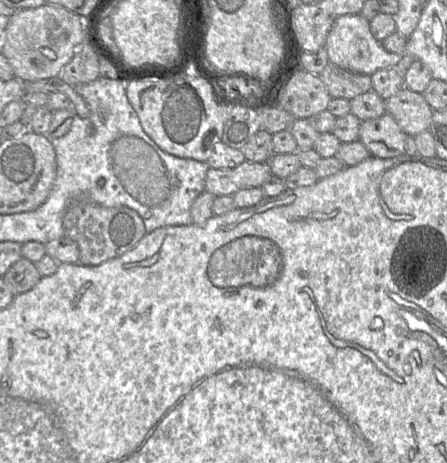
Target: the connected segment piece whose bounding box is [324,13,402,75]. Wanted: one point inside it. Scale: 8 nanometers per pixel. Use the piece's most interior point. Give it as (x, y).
(350, 45)

